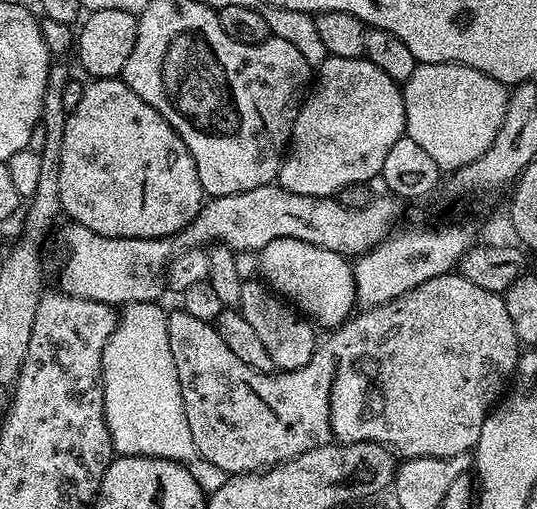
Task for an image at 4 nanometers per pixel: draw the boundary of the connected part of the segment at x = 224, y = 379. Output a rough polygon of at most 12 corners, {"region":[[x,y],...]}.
{"region":[[432,277],[244,365],[166,317],[227,475],[333,442],[456,459],[518,370],[499,292]]}

